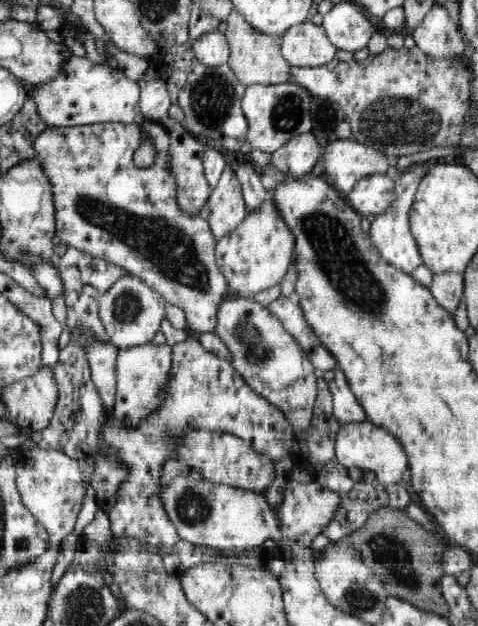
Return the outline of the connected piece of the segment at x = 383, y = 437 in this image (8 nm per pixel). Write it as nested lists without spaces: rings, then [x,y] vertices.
[[[369,420],[341,424],[335,437],[335,454],[344,467],[358,467],[375,471],[376,479],[383,484],[399,484],[408,469],[407,453],[400,447],[398,438]]]

